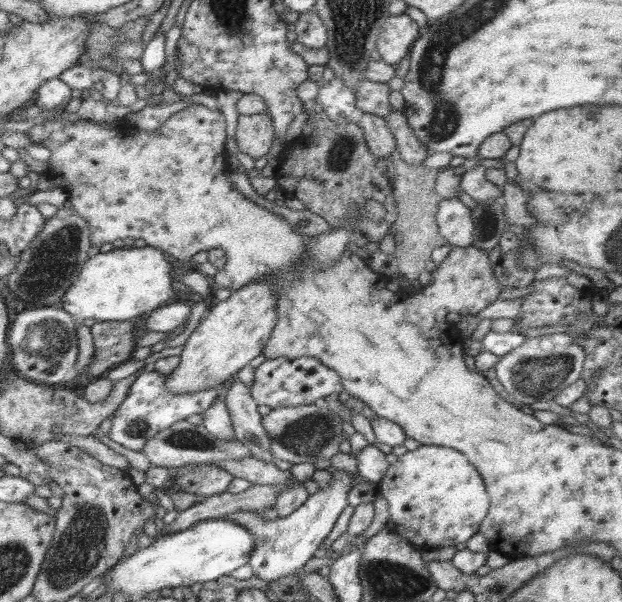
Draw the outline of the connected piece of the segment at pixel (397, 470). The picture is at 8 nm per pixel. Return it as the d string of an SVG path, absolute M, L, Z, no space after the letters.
M420 445L413 451L407 451L398 460L388 466L386 473L377 483L379 495L388 503L389 527L402 539L414 547L433 552L442 547L455 547L458 543L466 543L479 532L480 524L488 513L488 493L478 475L476 467L451 447Z

